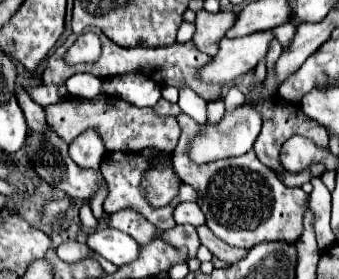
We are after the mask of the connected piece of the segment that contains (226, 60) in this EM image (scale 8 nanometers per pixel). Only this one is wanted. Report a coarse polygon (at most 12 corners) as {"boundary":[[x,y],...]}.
{"boundary":[[275,35],[221,39],[219,53],[199,71],[207,83],[231,85],[257,67]]}

